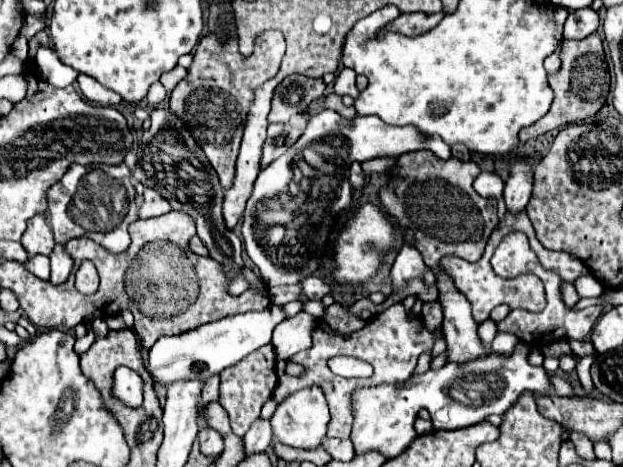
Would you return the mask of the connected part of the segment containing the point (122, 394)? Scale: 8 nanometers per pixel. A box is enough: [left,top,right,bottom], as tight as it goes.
[113,367,143,407]

